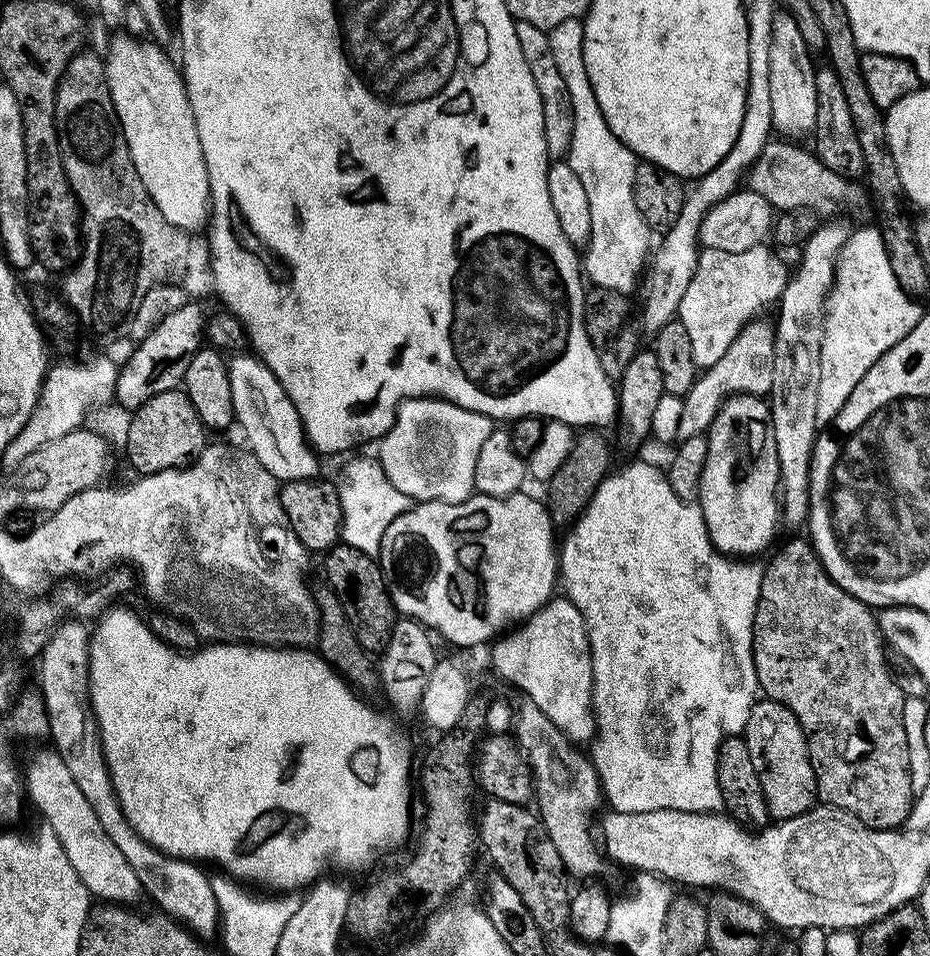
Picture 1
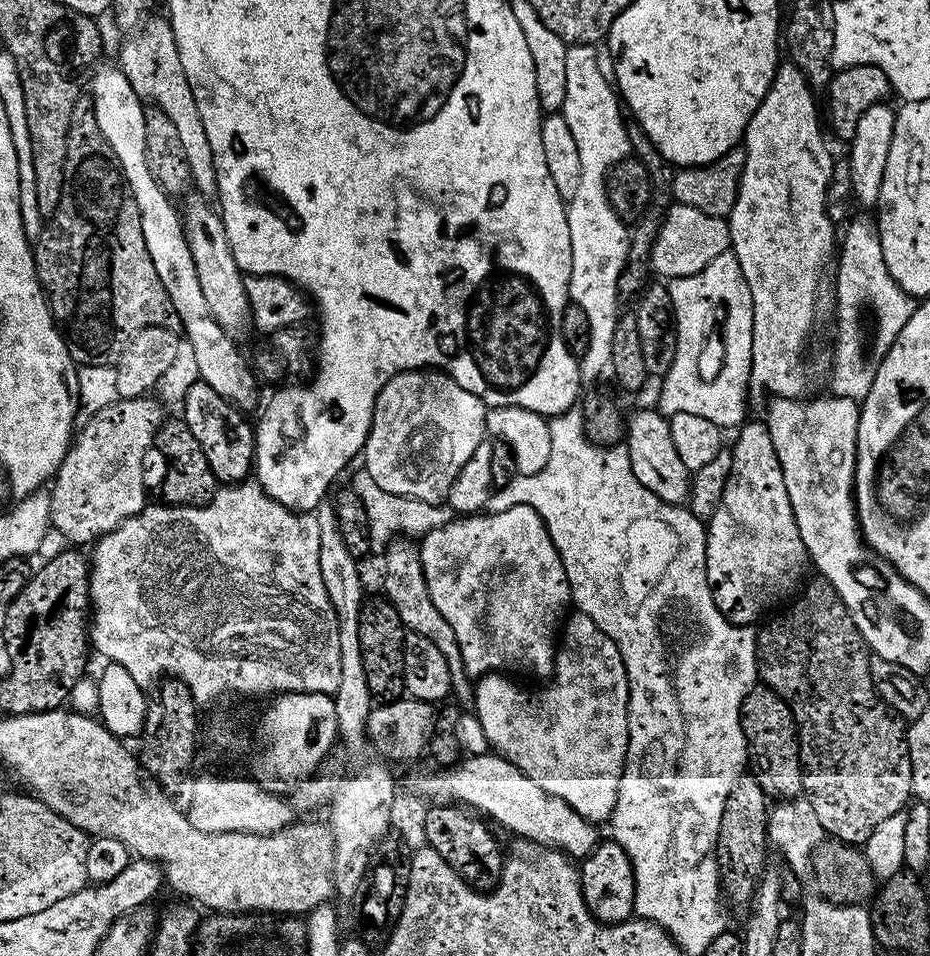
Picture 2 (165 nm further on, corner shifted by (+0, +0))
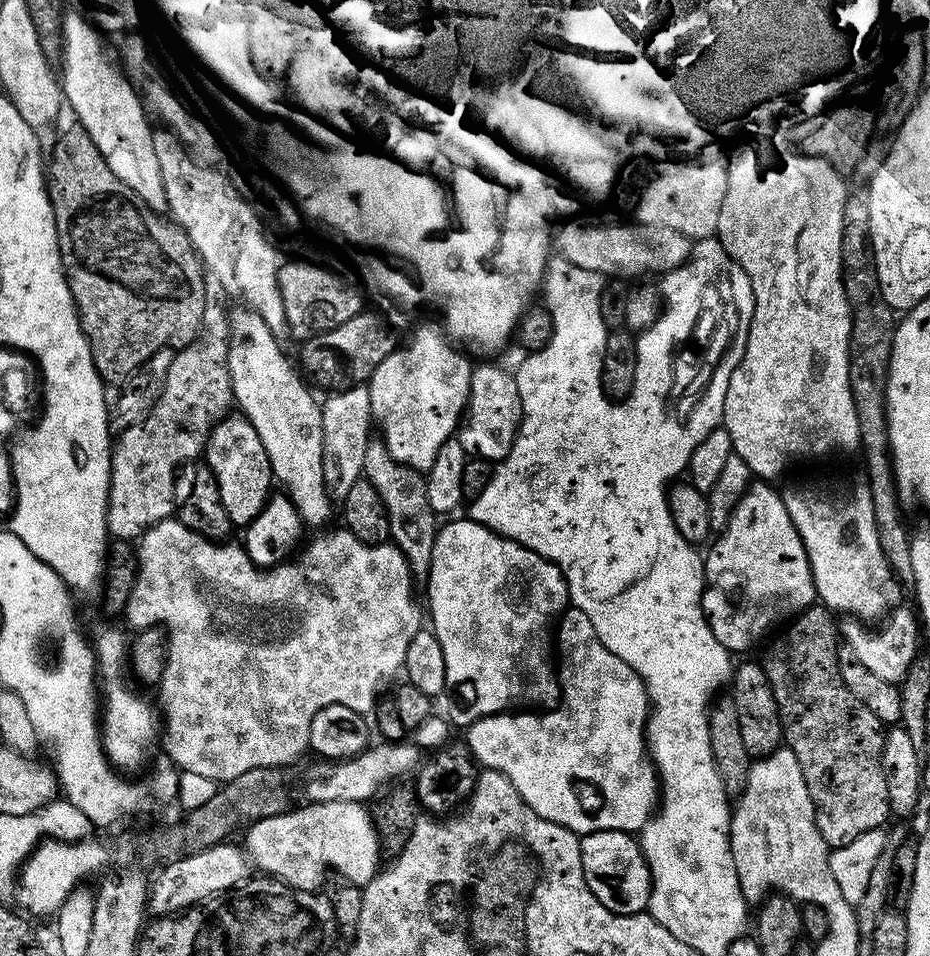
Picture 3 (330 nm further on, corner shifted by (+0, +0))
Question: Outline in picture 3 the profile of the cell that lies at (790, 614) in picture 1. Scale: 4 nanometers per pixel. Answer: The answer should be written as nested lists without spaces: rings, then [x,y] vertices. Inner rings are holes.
[[[827,607],[805,609],[784,629],[785,632],[769,646],[762,659],[762,667],[776,695],[787,747],[798,758],[798,766],[802,766],[806,790],[810,790],[810,798],[814,802],[818,830],[829,849],[841,848],[854,842],[858,834],[881,827],[885,823],[883,820],[889,819],[886,778],[882,770],[886,728],[861,700],[854,698],[846,682],[842,682],[838,651],[842,637],[837,617]]]

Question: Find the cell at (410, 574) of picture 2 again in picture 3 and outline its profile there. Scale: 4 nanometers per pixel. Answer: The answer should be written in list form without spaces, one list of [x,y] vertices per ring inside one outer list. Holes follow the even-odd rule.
[[[372,438],[366,446],[363,479],[368,480],[374,490],[378,490],[378,498],[382,498],[382,506],[386,506],[390,522],[388,534],[391,543],[406,558],[413,577],[427,577],[434,554],[438,517],[434,510],[430,510],[430,498],[426,498],[425,477],[390,458],[390,450],[386,450],[383,439]]]

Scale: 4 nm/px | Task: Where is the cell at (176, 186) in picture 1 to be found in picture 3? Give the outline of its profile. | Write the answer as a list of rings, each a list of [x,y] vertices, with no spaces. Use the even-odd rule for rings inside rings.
[[[239,311],[231,313],[228,325],[228,373],[235,407],[258,430],[258,438],[262,438],[262,446],[266,446],[270,458],[273,477],[284,483],[283,491],[292,499],[301,521],[307,527],[309,524],[320,528],[331,518],[334,508],[322,476],[321,401],[312,397],[301,373],[294,366],[292,369],[280,353],[275,333],[259,314]]]

